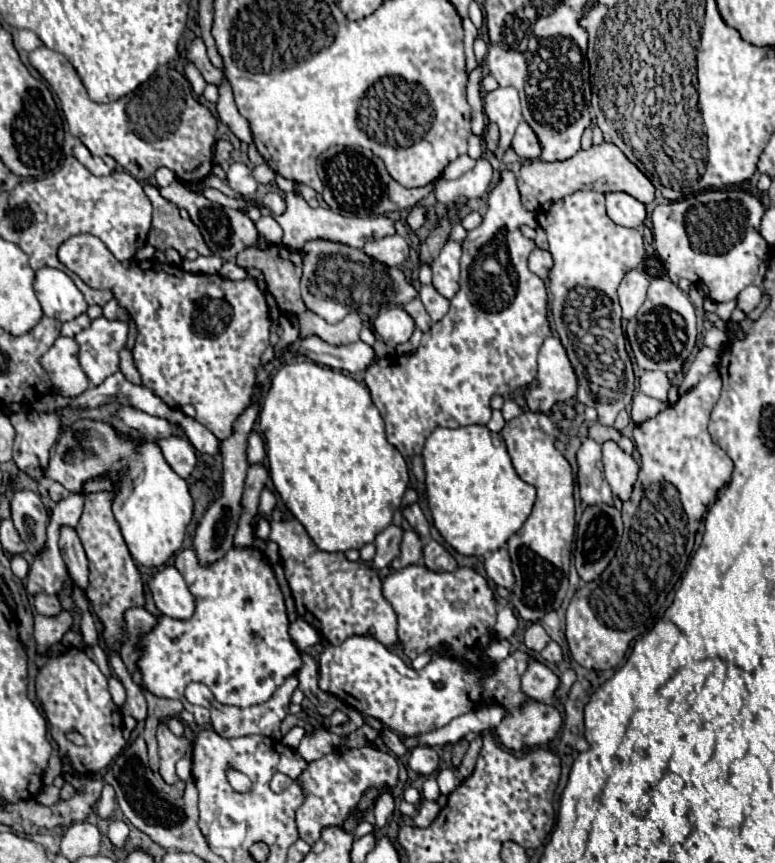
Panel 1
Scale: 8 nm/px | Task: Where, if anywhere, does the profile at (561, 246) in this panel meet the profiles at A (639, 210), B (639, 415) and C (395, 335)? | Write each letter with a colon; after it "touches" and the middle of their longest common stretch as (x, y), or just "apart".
A: touches (613, 220)
B: touches (631, 400)
C: apart

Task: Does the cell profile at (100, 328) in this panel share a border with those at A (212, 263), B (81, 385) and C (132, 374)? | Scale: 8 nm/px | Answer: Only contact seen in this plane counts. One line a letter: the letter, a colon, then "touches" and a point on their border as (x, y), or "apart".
A: apart
B: touches (79, 362)
C: touches (120, 358)

